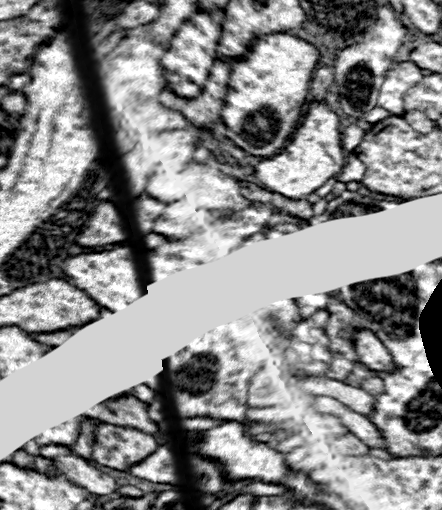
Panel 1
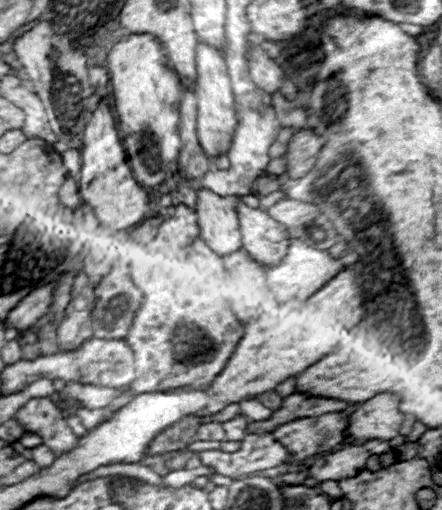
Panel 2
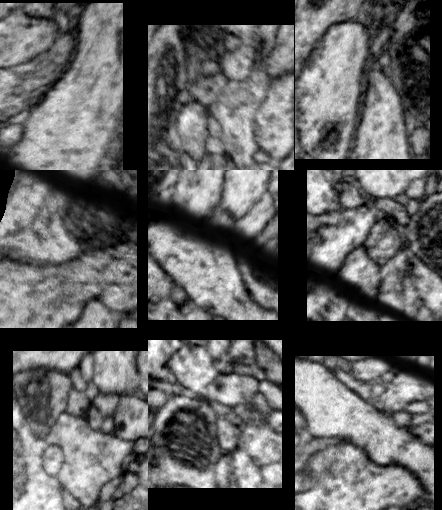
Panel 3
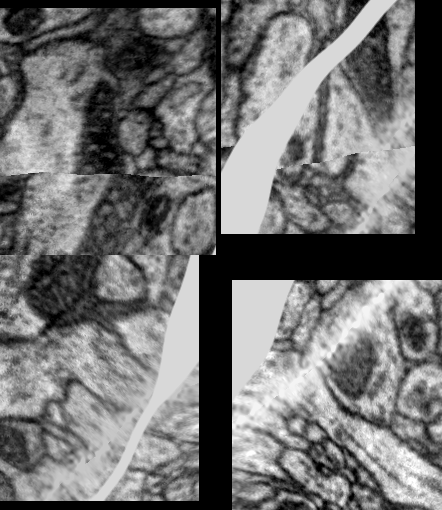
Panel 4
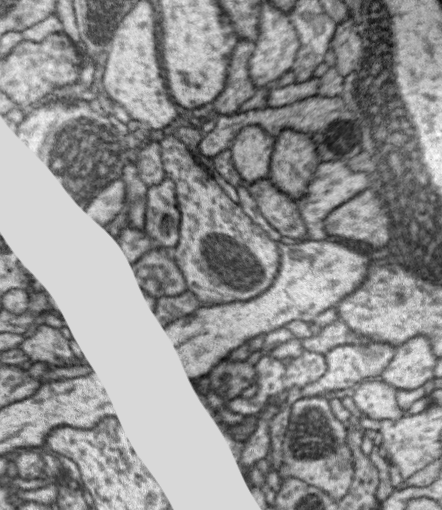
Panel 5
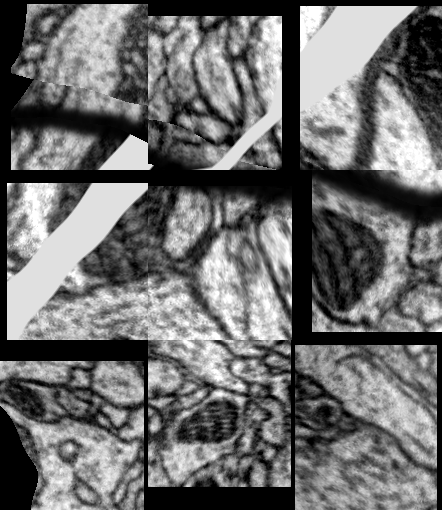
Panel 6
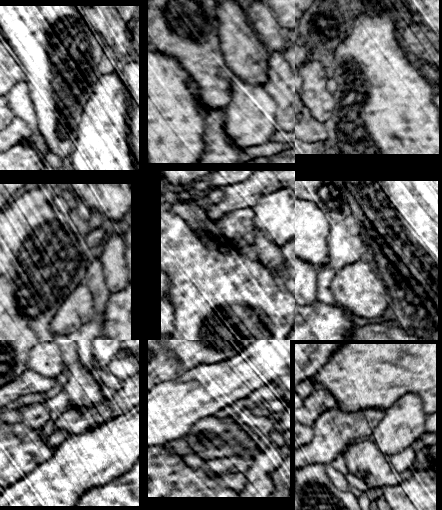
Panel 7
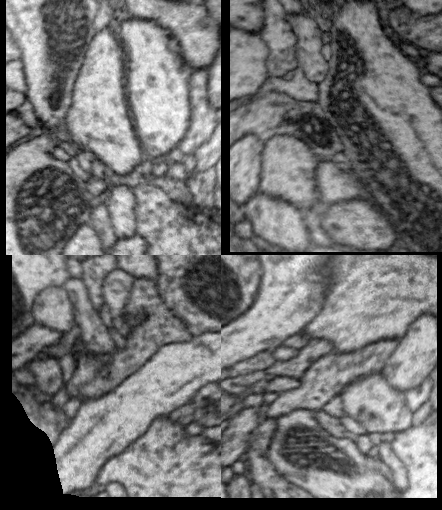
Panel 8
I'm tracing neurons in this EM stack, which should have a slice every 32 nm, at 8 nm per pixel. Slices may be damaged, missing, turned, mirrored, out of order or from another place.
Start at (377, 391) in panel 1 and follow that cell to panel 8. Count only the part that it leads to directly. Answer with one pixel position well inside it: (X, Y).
(53, 308)

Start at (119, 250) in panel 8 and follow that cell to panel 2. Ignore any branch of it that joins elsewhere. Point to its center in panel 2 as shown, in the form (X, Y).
(115, 300)

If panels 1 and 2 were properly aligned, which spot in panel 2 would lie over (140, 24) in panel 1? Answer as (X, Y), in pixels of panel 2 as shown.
(263, 89)

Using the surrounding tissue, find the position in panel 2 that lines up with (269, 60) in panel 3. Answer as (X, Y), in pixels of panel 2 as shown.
(231, 45)

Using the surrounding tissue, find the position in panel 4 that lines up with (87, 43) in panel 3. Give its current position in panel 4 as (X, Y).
(31, 87)

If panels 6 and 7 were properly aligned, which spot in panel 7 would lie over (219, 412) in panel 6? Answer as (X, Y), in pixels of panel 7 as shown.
(313, 490)

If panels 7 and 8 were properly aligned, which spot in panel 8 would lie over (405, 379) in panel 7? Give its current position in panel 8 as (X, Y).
(418, 298)

